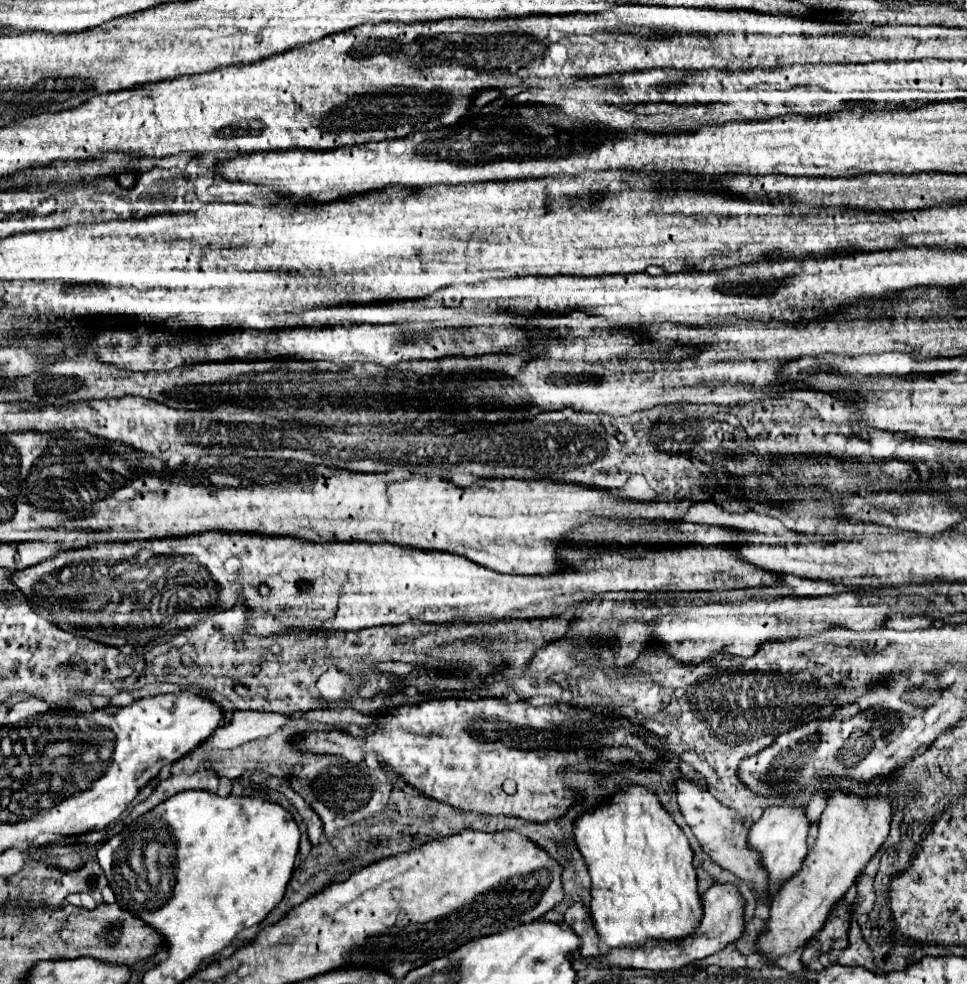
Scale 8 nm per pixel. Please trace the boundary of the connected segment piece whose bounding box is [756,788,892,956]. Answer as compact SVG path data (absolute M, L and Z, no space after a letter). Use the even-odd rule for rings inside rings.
M832 790L826 810L818 822L818 836L812 850L806 854L802 868L782 884L772 896L770 920L764 934L758 938L758 952L768 956L784 956L804 948L804 944L822 928L832 904L846 894L858 880L862 868L886 842L892 822L892 802L888 796L858 796L850 790Z

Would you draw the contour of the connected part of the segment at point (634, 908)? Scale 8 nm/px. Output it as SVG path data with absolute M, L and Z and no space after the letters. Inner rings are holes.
M630 782L620 784L612 806L600 806L594 812L586 812L576 822L578 850L588 864L592 878L592 918L600 940L608 948L644 946L648 938L656 940L682 940L700 926L704 908L698 894L698 880L694 868L694 854L686 834L662 808L656 794Z

